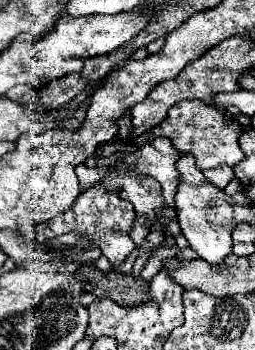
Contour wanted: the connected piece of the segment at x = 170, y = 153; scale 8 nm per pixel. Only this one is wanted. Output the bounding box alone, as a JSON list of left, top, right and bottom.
[120,139,180,207]

